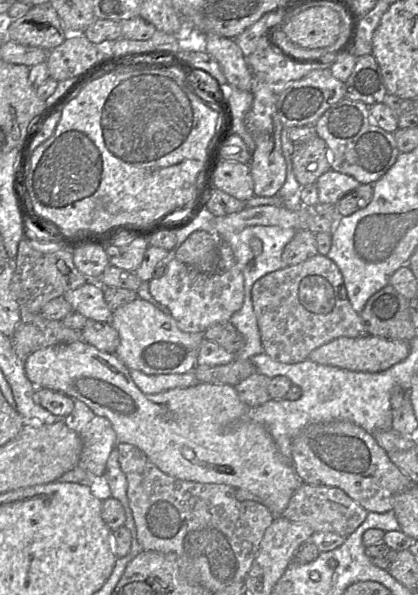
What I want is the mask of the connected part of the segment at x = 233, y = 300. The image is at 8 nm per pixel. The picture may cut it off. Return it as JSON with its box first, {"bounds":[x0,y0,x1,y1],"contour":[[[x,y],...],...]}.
{"bounds":[149,241,244,334],"contour":[[[221,241],[219,245],[219,263],[213,273],[196,271],[174,256],[170,256],[162,264],[165,264],[165,272],[149,281],[149,292],[170,310],[182,331],[203,334],[213,324],[230,321],[233,314],[242,307],[244,276],[227,242]]]}

